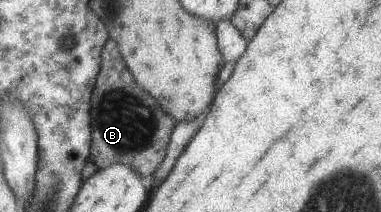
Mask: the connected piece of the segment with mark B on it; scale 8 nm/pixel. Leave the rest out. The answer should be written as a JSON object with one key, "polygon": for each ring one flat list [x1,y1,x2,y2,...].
{"polygon":[[105,41,100,53,100,68,89,99,91,147,87,161,97,169,109,165,127,165,139,177,148,180,165,157,166,143,174,121,164,113,155,99,147,95,127,71,115,43]]}

